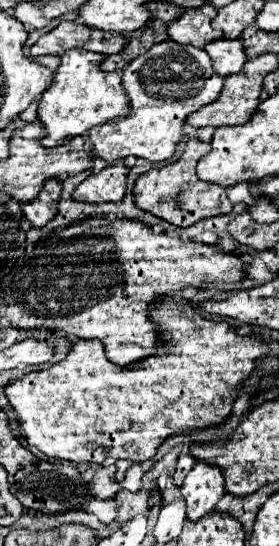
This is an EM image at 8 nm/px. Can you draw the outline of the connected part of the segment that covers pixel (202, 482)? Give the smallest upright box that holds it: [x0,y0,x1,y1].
[181,460,225,520]

